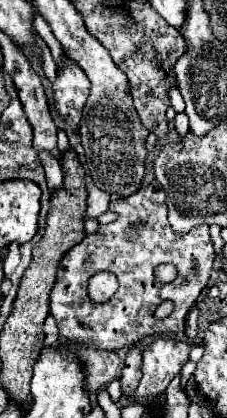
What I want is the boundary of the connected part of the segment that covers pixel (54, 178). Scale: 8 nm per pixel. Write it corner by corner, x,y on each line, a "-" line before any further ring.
40,152
38,156
40,156
40,162
42,162
44,172
46,172
48,190
50,190
50,194
54,194
58,188
62,188
62,182
64,182
62,168
60,168
60,160
54,158
54,156
48,154
48,152

